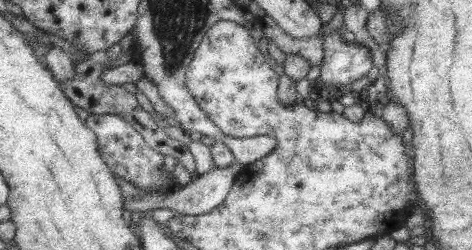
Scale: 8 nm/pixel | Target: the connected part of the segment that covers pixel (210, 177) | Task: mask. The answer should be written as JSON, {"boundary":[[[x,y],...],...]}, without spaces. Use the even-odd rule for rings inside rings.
{"boundary":[[[233,162],[226,168],[213,168],[206,174],[199,175],[195,180],[190,181],[183,189],[178,192],[168,192],[167,194],[158,192],[147,192],[145,196],[136,199],[131,196],[127,197],[127,210],[147,211],[157,210],[157,208],[167,208],[171,211],[177,211],[181,215],[198,215],[205,214],[213,210],[224,198],[233,185],[236,175],[242,170],[242,166]]]}

